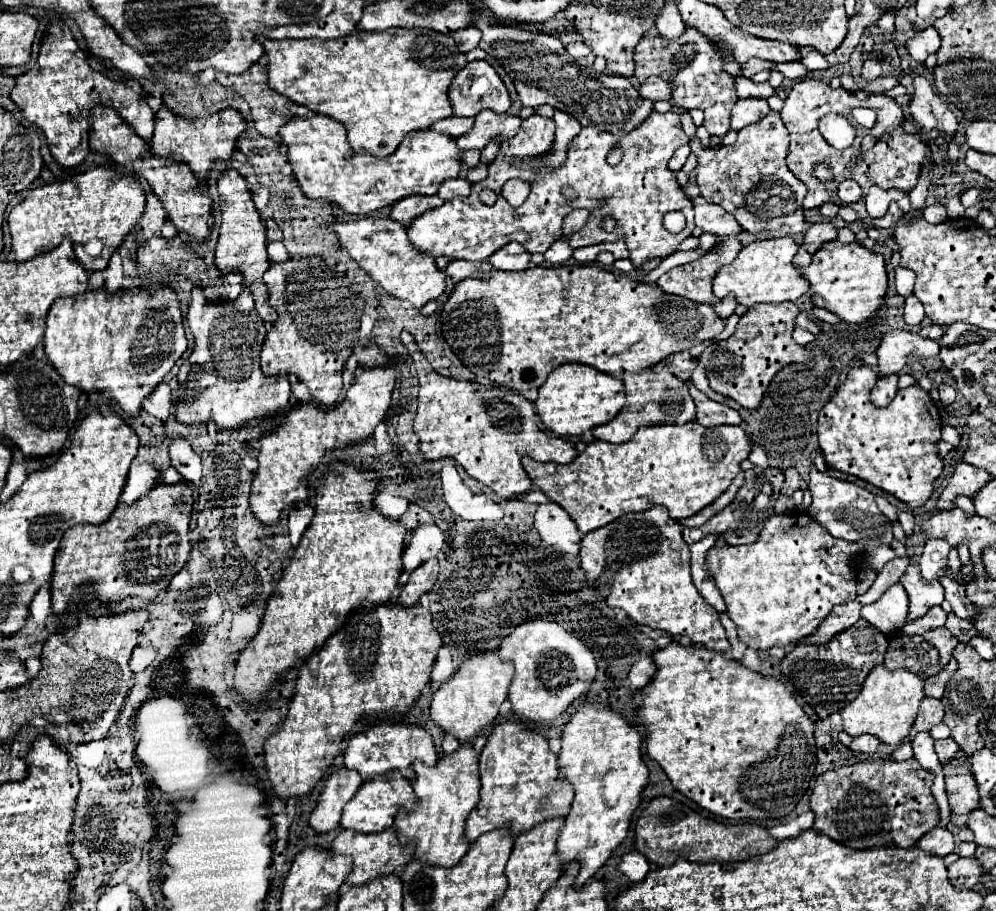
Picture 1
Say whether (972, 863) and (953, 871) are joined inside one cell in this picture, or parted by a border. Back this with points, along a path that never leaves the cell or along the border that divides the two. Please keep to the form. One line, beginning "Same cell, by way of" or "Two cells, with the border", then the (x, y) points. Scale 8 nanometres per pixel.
Same cell, by way of (954, 870)

